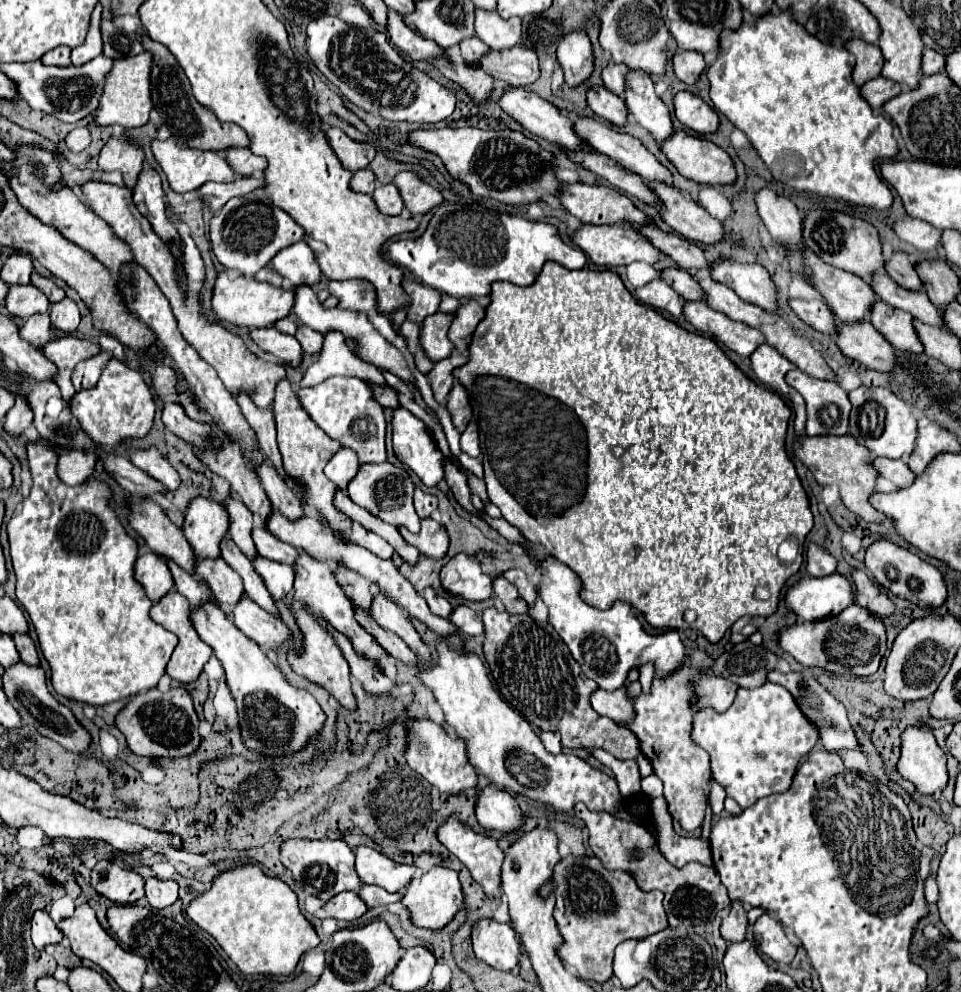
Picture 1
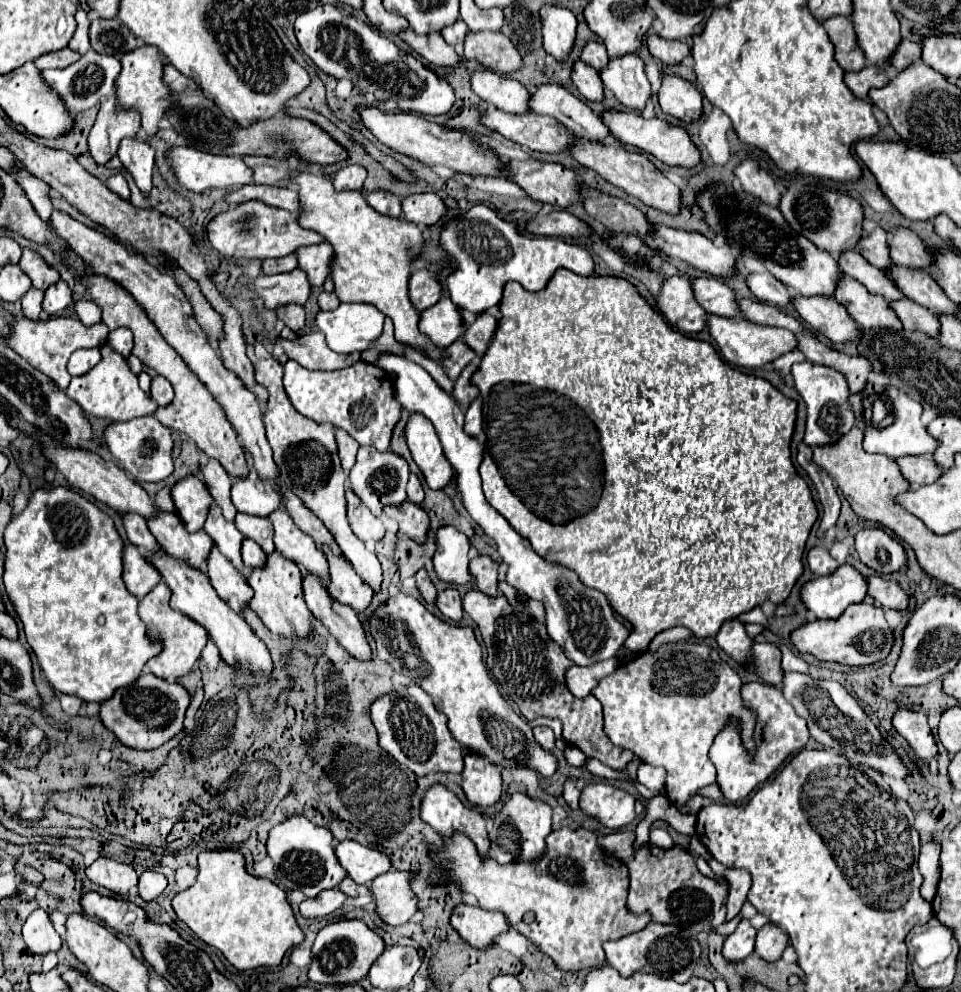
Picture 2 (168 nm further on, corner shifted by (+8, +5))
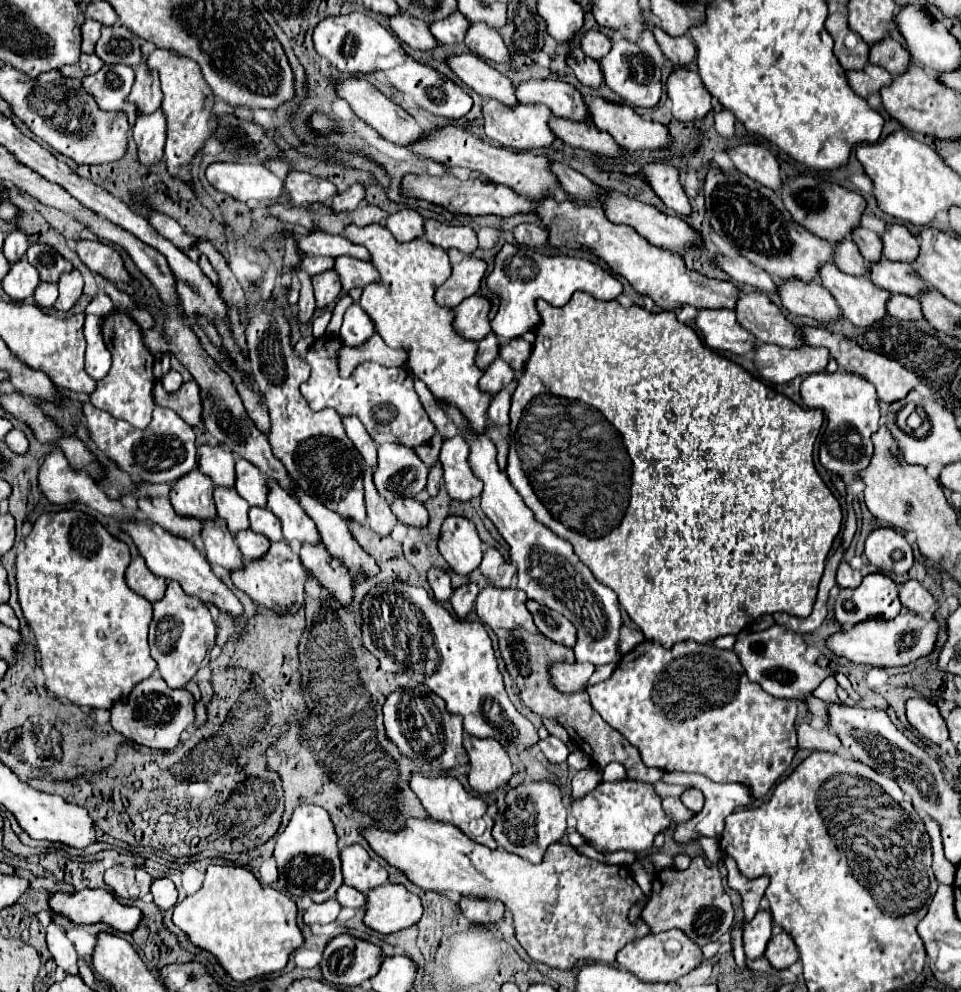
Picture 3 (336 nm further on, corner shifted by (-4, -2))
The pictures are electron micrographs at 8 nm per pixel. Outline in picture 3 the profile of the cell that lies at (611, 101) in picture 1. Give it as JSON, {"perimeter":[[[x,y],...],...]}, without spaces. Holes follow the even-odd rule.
{"perimeter":[[[573,47],[571,55],[567,57],[567,65],[573,69],[575,77],[583,83],[583,85],[589,85],[589,87],[599,87],[601,81],[603,81],[603,75],[601,75],[601,67],[597,61],[589,59],[579,47]]]}

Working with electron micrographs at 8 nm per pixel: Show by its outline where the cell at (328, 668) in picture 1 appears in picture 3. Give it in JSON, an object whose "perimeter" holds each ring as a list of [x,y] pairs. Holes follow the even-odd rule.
{"perimeter":[[[271,543],[269,551],[265,553],[265,559],[255,559],[253,563],[245,563],[241,571],[233,571],[231,581],[247,593],[257,605],[285,613],[295,611],[305,601],[305,569],[301,565],[301,559],[289,549],[287,543]]]}

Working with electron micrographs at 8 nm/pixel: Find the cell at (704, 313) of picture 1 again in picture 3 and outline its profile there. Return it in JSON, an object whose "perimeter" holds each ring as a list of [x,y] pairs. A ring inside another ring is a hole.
{"perimeter":[[[759,343],[753,355],[761,377],[771,383],[789,383],[795,377],[823,373],[829,363],[829,351],[825,347],[811,345],[785,349],[779,345]]]}

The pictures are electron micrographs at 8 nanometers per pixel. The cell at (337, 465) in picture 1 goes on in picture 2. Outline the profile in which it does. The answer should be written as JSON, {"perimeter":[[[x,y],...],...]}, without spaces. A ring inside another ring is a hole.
{"perimeter":[[[343,430],[335,432],[335,440],[337,440],[337,448],[339,448],[339,460],[341,460],[341,468],[343,472],[349,472],[355,464],[355,454],[359,450],[359,444]]]}

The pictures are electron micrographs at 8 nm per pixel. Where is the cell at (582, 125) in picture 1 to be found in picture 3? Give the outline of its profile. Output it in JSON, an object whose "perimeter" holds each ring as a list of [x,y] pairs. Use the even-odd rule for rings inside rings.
{"perimeter":[[[529,79],[515,87],[519,103],[543,103],[555,117],[589,121],[589,113],[583,103],[583,95],[561,79]]]}

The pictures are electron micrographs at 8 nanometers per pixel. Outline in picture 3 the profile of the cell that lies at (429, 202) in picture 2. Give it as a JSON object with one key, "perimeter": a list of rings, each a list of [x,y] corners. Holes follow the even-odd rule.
{"perimeter":[[[435,219],[425,221],[425,239],[445,251],[459,249],[463,253],[473,253],[477,249],[477,235],[471,227],[453,227]]]}

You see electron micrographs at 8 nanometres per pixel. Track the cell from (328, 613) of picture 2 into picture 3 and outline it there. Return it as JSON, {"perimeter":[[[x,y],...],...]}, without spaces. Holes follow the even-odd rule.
{"perimeter":[[[323,541],[319,543],[305,543],[301,547],[301,563],[307,571],[311,571],[317,581],[331,591],[333,599],[339,599],[343,605],[351,603],[353,595],[353,579],[347,567],[333,555],[327,553]]]}

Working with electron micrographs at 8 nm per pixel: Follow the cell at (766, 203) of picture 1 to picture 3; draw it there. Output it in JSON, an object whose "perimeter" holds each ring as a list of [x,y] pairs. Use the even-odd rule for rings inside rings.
{"perimeter":[[[741,143],[733,149],[727,149],[727,155],[731,157],[733,165],[753,181],[773,191],[781,189],[783,181],[779,175],[779,163],[767,147],[755,143]]]}

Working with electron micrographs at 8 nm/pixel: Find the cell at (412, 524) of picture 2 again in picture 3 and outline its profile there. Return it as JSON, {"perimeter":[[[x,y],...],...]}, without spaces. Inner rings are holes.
{"perimeter":[[[397,499],[391,503],[391,511],[397,515],[397,519],[405,525],[413,527],[425,527],[429,523],[427,509],[419,499]]]}

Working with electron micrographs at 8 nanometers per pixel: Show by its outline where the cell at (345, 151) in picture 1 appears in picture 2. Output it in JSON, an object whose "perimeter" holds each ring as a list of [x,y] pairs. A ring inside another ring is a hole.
{"perimeter":[[[165,64],[163,68],[163,80],[171,88],[173,96],[173,106],[165,112],[167,122],[171,128],[179,134],[177,144],[185,144],[203,152],[211,154],[223,154],[223,156],[289,156],[297,154],[307,162],[321,164],[321,166],[333,166],[339,162],[347,160],[347,150],[335,142],[323,128],[317,124],[305,120],[305,118],[295,118],[295,116],[275,116],[273,120],[257,122],[249,128],[241,128],[239,124],[227,120],[223,112],[207,98],[203,98],[201,88],[189,78],[185,78],[177,68],[171,64]]]}

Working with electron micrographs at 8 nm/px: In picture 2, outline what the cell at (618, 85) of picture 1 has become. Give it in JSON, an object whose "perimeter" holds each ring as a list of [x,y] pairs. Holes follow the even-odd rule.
{"perimeter":[[[589,42],[585,48],[583,48],[583,54],[581,54],[581,60],[589,66],[593,66],[597,72],[601,72],[601,68],[605,68],[605,64],[609,64],[609,56],[607,56],[607,50],[603,44],[597,44],[597,42]]]}

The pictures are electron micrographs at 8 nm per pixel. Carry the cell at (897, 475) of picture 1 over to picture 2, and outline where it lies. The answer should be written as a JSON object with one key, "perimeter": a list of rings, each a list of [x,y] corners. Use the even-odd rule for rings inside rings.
{"perimeter":[[[903,456],[897,458],[897,466],[905,480],[909,480],[911,488],[919,488],[925,484],[933,484],[941,476],[941,468],[931,460],[931,456]]]}

